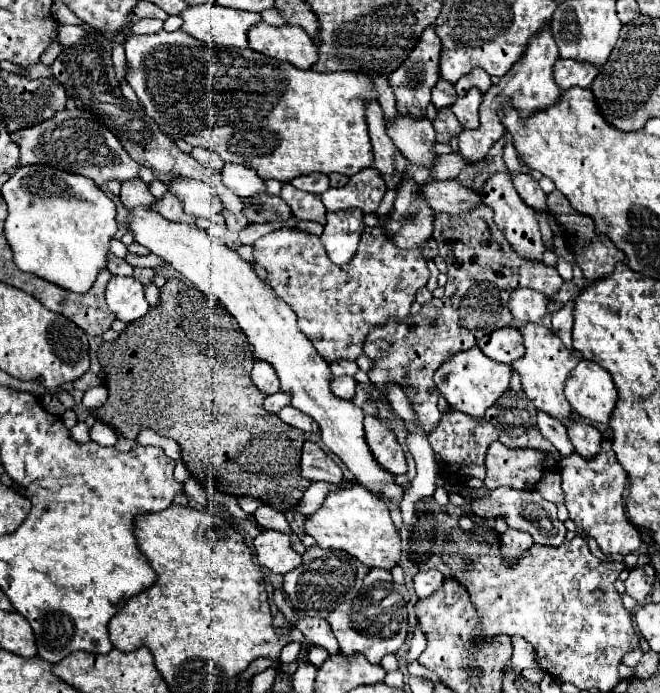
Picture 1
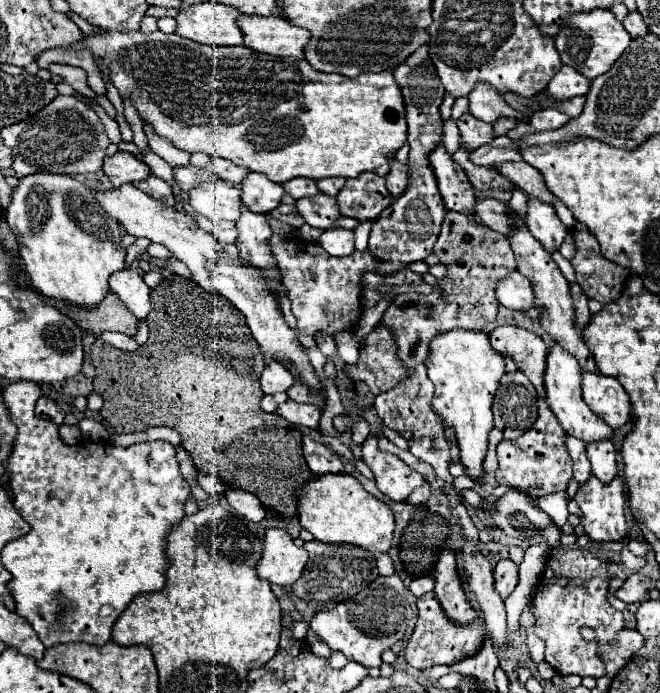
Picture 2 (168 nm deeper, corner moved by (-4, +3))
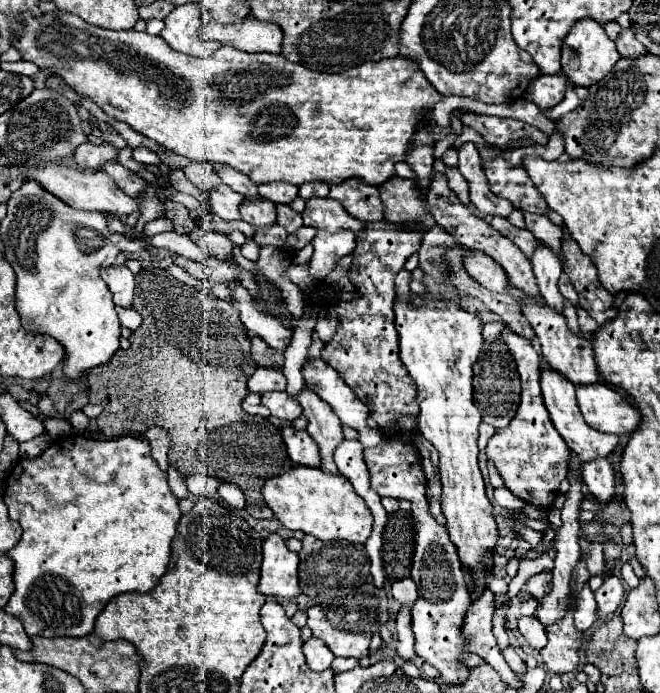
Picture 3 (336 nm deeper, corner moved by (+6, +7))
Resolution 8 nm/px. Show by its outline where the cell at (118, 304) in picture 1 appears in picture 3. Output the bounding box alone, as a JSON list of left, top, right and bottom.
[101,264,135,308]

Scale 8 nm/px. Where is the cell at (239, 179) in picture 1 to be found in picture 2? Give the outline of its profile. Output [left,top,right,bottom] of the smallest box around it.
[241,172,285,214]

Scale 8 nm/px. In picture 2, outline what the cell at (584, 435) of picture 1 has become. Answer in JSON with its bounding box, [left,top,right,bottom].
[587,440,617,482]

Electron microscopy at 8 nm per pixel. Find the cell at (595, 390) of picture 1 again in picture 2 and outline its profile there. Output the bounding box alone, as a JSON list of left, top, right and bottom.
[583,370,629,428]

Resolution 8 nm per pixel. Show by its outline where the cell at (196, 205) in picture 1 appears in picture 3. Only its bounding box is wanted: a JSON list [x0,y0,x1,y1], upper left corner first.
[209,184,243,220]

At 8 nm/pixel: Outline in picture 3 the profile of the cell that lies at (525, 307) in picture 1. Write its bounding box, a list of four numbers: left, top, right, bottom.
[463,250,509,292]

